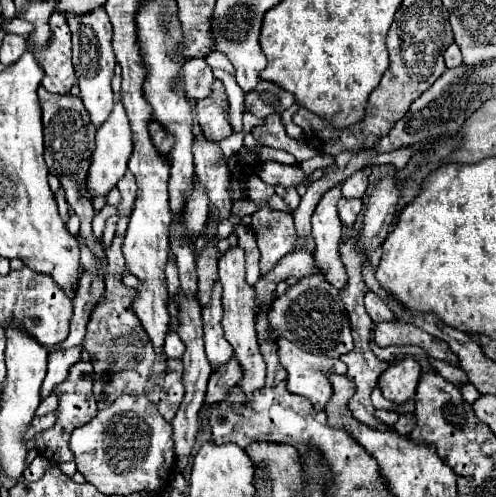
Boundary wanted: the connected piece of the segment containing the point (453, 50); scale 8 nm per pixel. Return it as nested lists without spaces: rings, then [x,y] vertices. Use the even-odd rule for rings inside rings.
[[[452,43],[446,53],[444,53],[444,59],[446,59],[446,67],[456,67],[462,63],[462,55],[460,55],[460,49],[456,43]]]

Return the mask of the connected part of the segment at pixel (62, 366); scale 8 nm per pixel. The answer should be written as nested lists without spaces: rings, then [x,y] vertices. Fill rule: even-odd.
[[[82,345],[78,347],[70,347],[70,349],[52,349],[50,351],[50,359],[48,359],[48,375],[42,383],[42,399],[46,399],[52,389],[62,383],[68,375],[68,369],[80,361],[80,353],[82,353]]]

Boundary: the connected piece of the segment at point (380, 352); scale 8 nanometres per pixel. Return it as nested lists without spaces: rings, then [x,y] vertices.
[[[372,323],[371,325],[371,338],[370,338],[370,348],[372,352],[381,360],[386,362],[392,362],[395,360],[396,356],[400,352],[416,352],[418,355],[426,356],[426,352],[416,346],[416,345],[405,345],[405,346],[388,346],[385,348],[378,347],[374,342],[374,331],[376,328],[376,324]]]

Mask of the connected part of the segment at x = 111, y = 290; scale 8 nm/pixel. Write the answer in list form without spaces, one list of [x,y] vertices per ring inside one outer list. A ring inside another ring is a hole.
[[[122,217],[118,223],[116,237],[112,245],[106,249],[108,259],[108,271],[106,271],[106,293],[102,303],[96,305],[92,311],[86,337],[84,337],[84,349],[92,357],[94,365],[94,397],[98,401],[98,409],[104,409],[112,405],[112,401],[120,395],[146,395],[156,403],[158,411],[166,421],[172,421],[176,415],[182,397],[184,397],[184,385],[182,385],[182,361],[170,359],[164,355],[156,355],[144,327],[140,325],[138,317],[132,311],[132,299],[134,289],[128,289],[122,283],[124,273],[124,257],[122,257],[122,241],[128,227],[128,219]]]

